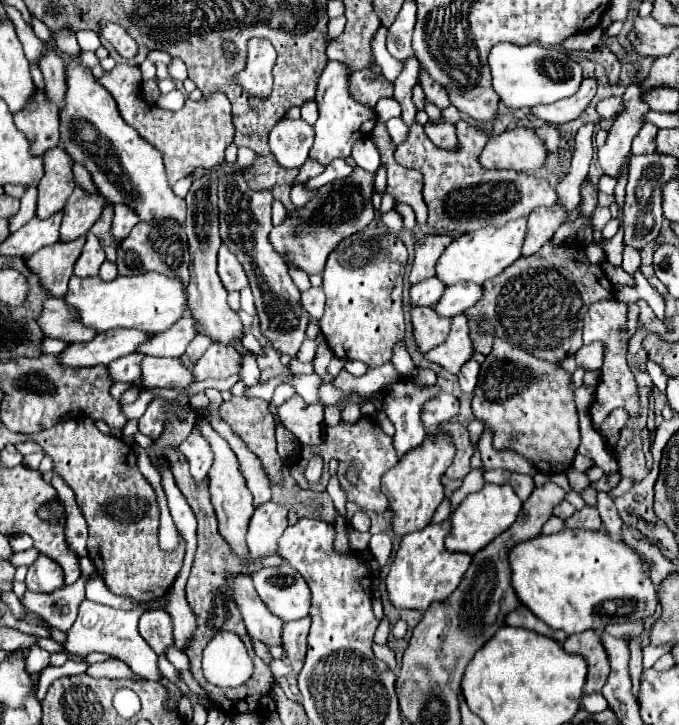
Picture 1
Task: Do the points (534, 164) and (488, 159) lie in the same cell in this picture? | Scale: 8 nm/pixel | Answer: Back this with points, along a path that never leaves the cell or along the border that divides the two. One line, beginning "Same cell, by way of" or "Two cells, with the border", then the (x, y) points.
Same cell, by way of (511, 158)

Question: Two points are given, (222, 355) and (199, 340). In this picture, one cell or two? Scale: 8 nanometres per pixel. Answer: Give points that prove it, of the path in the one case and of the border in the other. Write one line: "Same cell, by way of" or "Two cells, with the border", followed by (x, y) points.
Two cells, with the border (194, 365), (201, 359), (201, 356), (203, 356), (203, 354), (205, 354), (205, 352), (212, 345)

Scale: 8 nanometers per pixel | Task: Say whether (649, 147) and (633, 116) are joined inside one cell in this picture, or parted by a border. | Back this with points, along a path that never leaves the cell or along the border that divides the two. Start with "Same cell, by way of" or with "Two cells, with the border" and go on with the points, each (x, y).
Two cells, with the border (630, 152), (633, 140), (635, 139), (635, 136), (638, 134), (638, 131), (641, 129), (641, 126), (643, 126), (644, 123)

